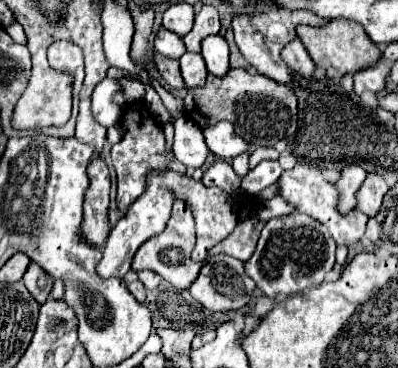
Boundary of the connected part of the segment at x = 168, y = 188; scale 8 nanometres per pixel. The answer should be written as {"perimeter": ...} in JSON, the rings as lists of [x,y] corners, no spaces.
{"perimeter":[[[173,171],[151,173],[149,181],[147,181],[147,191],[129,207],[125,217],[119,219],[119,223],[111,229],[111,233],[107,237],[107,243],[105,243],[103,257],[97,263],[97,275],[99,277],[103,277],[103,279],[109,279],[109,277],[123,279],[125,277],[125,273],[131,269],[133,255],[143,245],[143,241],[159,235],[165,229],[165,225],[169,221],[169,215],[171,215],[173,195],[189,201],[189,205],[193,207],[193,215],[195,215],[195,223],[197,223],[197,245],[195,245],[193,257],[197,261],[203,261],[207,257],[207,251],[211,247],[215,247],[219,241],[223,241],[233,231],[233,227],[237,225],[235,203],[231,199],[231,195],[225,193],[223,189],[205,187],[195,179],[191,179],[187,175],[173,173]]]}

